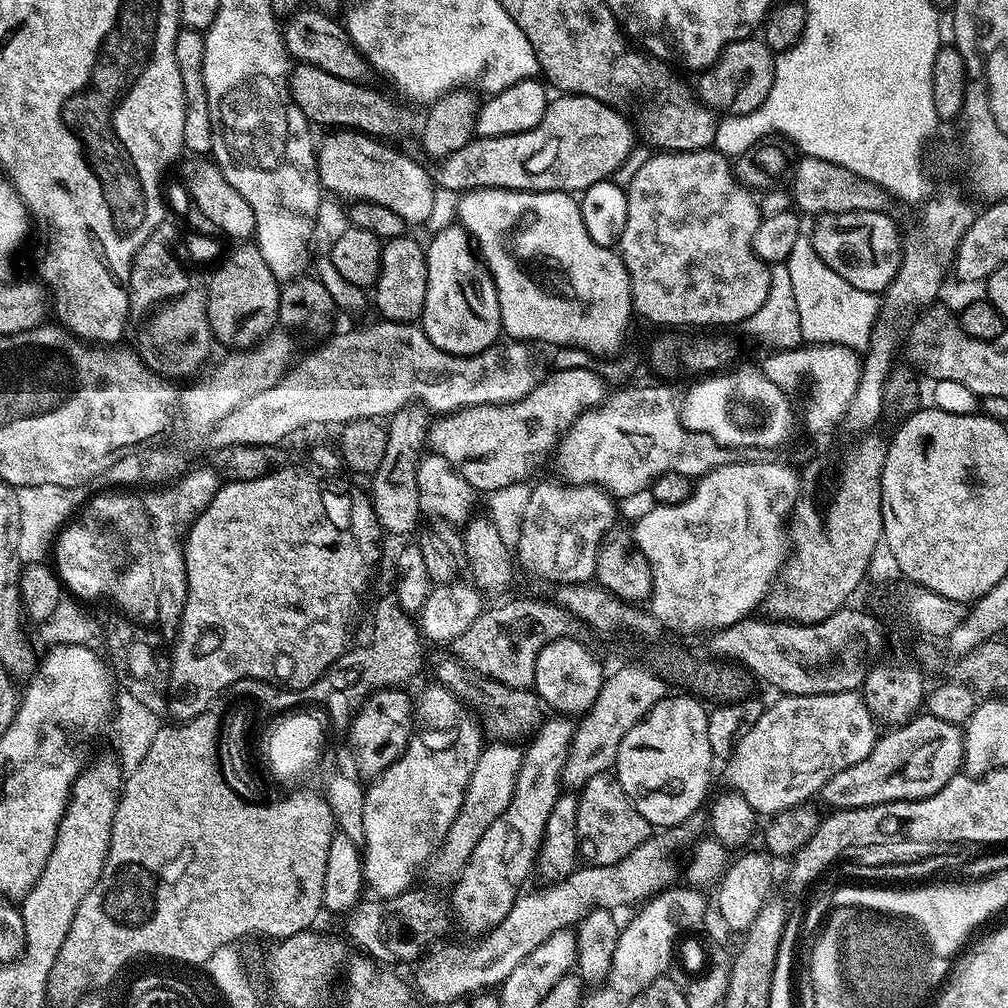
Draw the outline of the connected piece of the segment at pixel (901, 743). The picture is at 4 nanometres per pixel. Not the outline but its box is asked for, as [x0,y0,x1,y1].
[818,714,964,812]

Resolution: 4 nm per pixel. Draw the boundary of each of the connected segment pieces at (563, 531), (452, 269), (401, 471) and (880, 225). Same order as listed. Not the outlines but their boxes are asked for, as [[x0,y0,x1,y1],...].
[[514,480,617,585],[419,226,502,356],[370,404,430,536],[810,211,904,294]]

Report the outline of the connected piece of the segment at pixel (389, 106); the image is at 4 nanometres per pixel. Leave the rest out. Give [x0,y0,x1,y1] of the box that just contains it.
[290,63,422,142]

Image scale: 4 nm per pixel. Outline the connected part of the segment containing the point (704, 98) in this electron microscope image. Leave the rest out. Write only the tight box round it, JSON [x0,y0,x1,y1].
[695,39,776,116]

